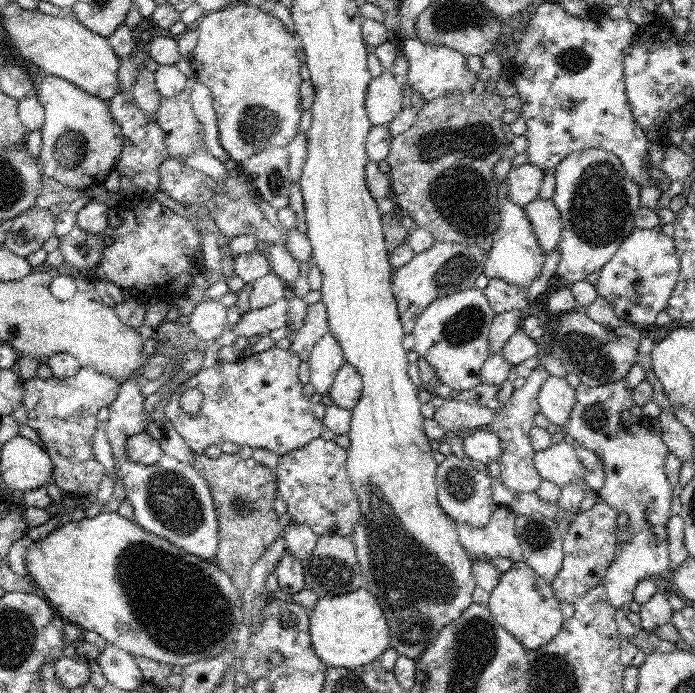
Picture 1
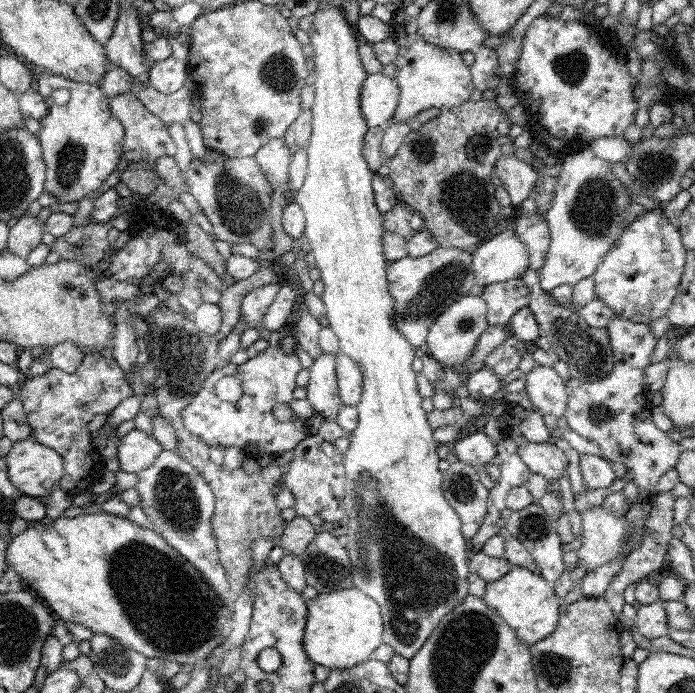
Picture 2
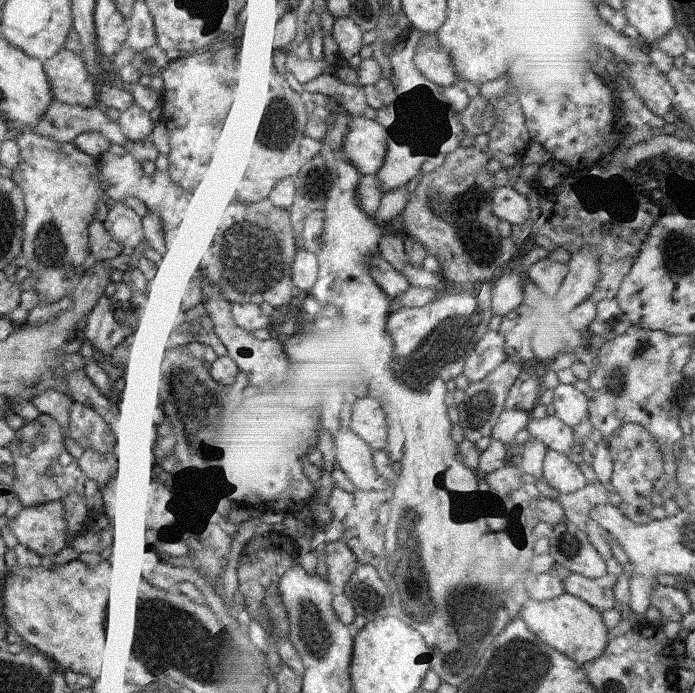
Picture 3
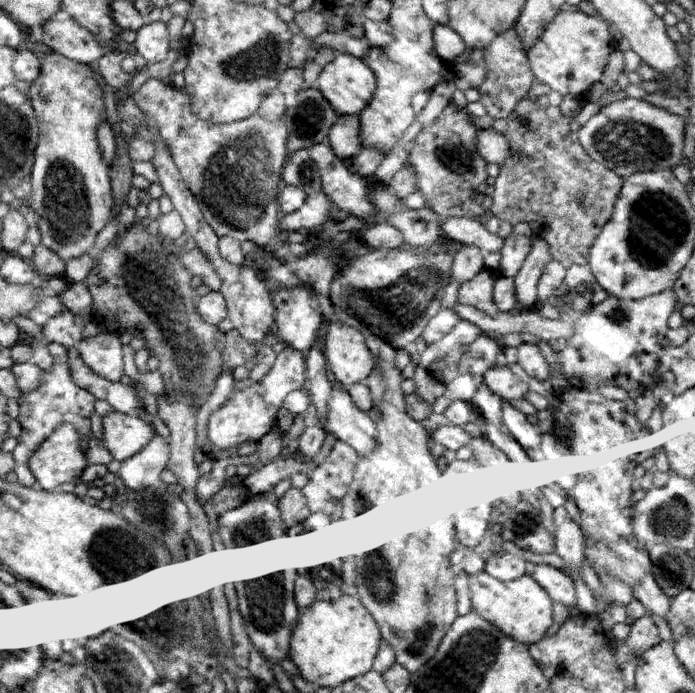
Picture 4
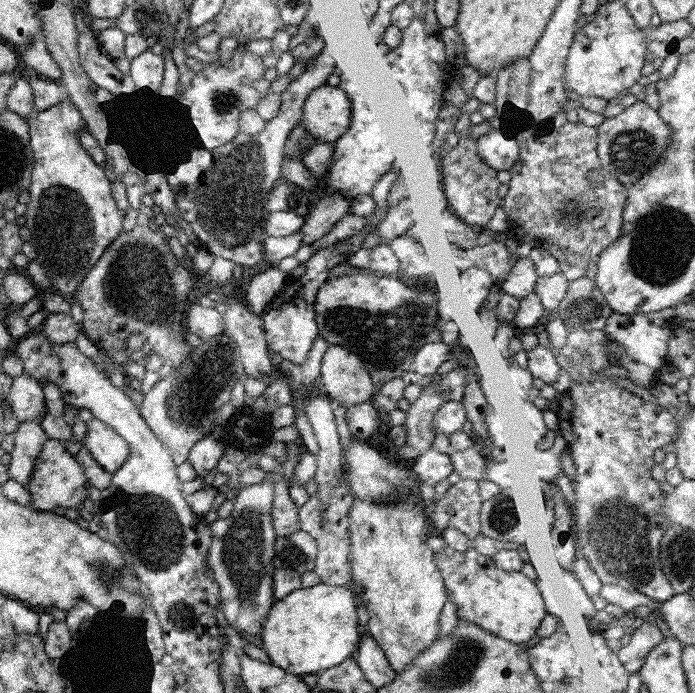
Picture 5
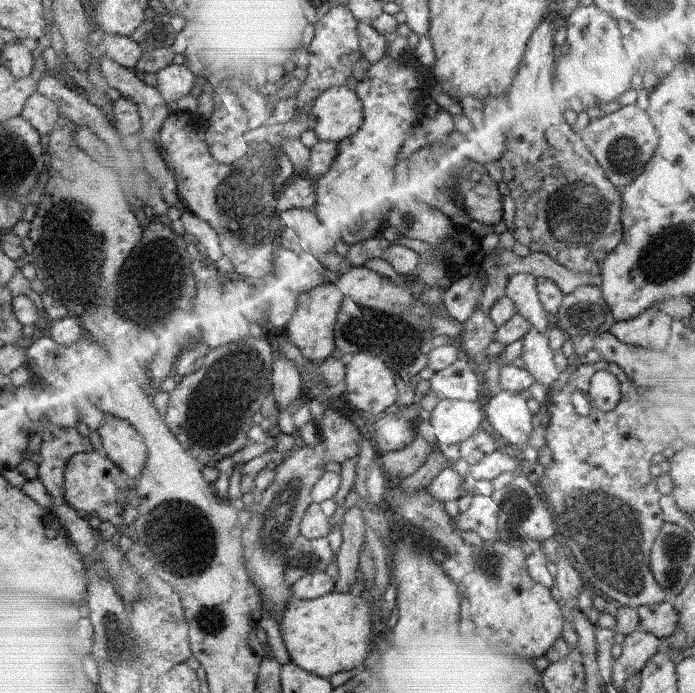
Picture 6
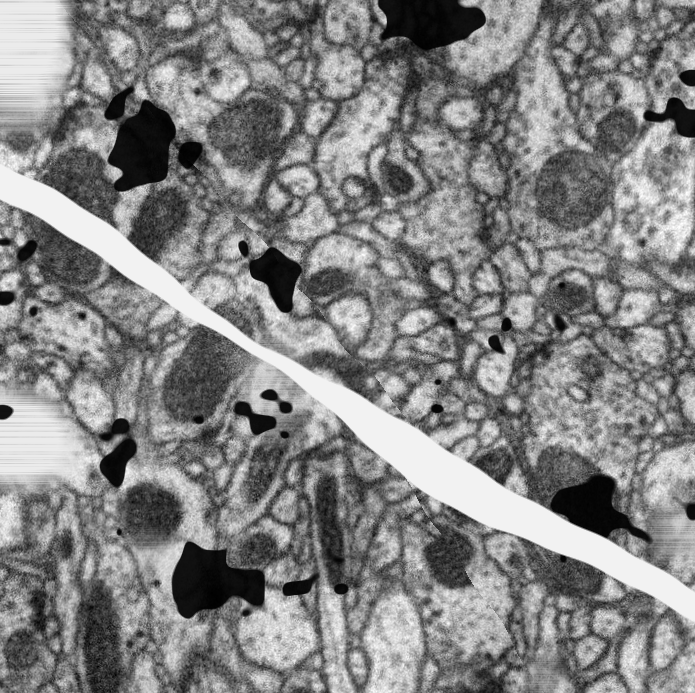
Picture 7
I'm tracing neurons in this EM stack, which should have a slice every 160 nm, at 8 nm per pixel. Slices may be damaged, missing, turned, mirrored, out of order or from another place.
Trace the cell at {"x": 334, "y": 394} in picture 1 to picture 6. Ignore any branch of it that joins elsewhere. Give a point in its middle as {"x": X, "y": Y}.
{"x": 371, "y": 386}

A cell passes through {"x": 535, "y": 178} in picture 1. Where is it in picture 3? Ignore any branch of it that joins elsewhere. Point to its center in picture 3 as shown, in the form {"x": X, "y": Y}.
{"x": 508, "y": 205}

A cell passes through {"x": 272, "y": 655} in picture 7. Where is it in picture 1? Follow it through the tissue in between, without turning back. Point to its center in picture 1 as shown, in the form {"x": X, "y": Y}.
{"x": 351, "y": 631}

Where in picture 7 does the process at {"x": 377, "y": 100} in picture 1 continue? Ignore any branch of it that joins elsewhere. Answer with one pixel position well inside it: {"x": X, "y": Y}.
{"x": 340, "y": 76}

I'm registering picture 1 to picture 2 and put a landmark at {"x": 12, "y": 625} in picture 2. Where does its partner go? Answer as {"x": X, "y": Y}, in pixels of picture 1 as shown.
{"x": 12, "y": 625}

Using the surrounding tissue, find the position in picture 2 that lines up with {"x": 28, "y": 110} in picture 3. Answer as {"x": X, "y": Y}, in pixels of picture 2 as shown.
{"x": 54, "y": 55}

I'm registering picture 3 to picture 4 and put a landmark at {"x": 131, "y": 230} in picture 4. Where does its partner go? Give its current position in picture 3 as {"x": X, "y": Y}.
{"x": 119, "y": 294}

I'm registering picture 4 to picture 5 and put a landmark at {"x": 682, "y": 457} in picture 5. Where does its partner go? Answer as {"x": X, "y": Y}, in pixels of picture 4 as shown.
{"x": 670, "y": 465}

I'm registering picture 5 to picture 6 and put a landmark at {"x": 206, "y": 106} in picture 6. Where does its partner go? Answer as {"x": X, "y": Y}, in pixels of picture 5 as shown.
{"x": 183, "y": 95}

